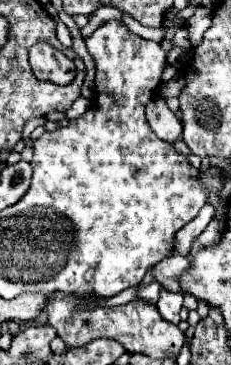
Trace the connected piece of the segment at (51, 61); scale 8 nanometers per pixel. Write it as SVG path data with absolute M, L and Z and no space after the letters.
M38 43L30 49L30 65L38 79L56 85L68 85L74 79L74 63L48 43Z

